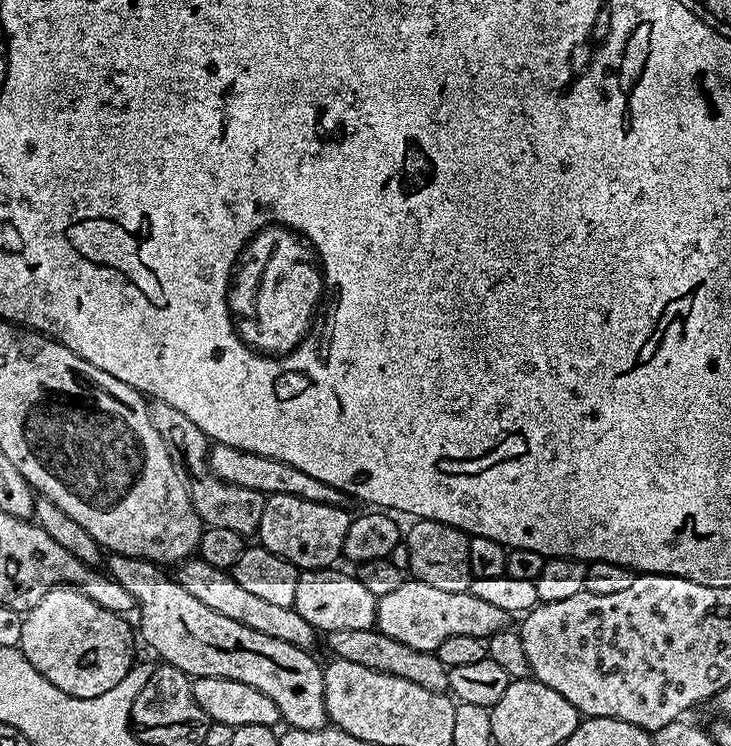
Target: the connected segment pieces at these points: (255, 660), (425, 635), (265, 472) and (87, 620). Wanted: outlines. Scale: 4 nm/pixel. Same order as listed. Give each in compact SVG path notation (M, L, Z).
M117 552L111 553L107 560L108 575L129 591L138 606L139 639L141 636L163 663L173 664L189 678L234 678L254 686L254 690L262 690L262 694L278 706L285 725L318 730L329 723L324 705L324 670L311 651L270 638L270 634L258 634L258 630L250 630L250 626L242 626L242 622L234 622L234 618L225 618L218 610L210 610L210 606L198 602L194 594L182 590L179 582L169 573L167 576L164 573L167 571L153 561Z
M415 578L405 579L398 590L391 594L379 597L376 602L376 628L380 635L389 636L414 650L423 652L435 652L446 638L454 638L457 634L470 634L470 638L478 638L487 641L489 636L497 636L499 632L505 631L509 627L509 613L504 612L500 607L494 606L490 602L485 602L483 598L474 598L472 591L451 592L450 590L437 590L434 586L426 586L426 582Z
M213 443L208 450L208 465L214 475L234 486L246 486L246 490L258 490L265 497L274 494L294 494L294 498L306 498L308 502L322 502L330 506L345 507L350 497L334 486L326 486L326 482L318 482L318 478L289 466L286 462L278 462L278 458L266 458L262 454L254 454L246 450L238 450L234 446Z
M51 588L24 616L19 649L30 666L58 690L74 698L98 698L118 686L132 669L134 628L124 620L121 613L102 610L76 588Z

